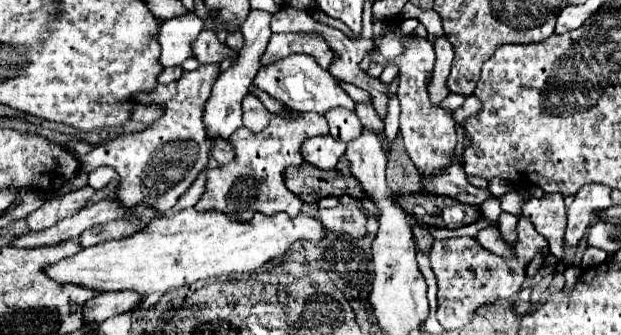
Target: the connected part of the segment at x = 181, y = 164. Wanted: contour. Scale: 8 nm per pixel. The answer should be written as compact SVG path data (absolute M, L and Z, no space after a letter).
M200 65L194 71L184 71L182 77L170 85L158 85L154 91L146 91L146 95L138 95L142 105L158 105L164 109L164 115L144 131L122 133L90 151L90 169L108 165L120 175L116 191L120 207L134 209L136 205L146 205L158 213L166 213L208 165L210 145L206 143L202 113L218 75L220 65Z

